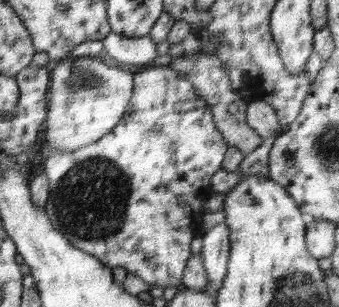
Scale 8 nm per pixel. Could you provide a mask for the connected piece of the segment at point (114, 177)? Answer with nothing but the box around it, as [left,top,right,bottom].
[43,65,228,289]

